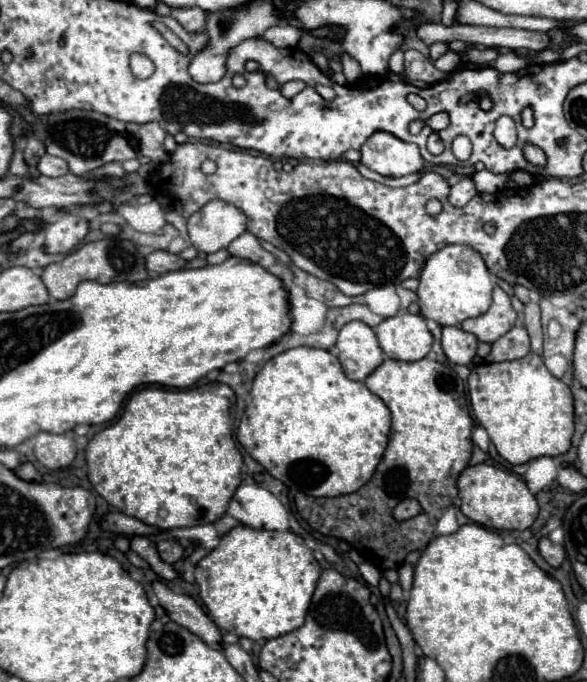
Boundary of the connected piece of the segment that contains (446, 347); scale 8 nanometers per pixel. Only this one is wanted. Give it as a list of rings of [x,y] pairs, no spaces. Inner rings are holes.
[[[443,327],[441,345],[451,363],[469,365],[475,357],[479,341],[475,339],[475,335],[463,331],[461,327]]]

